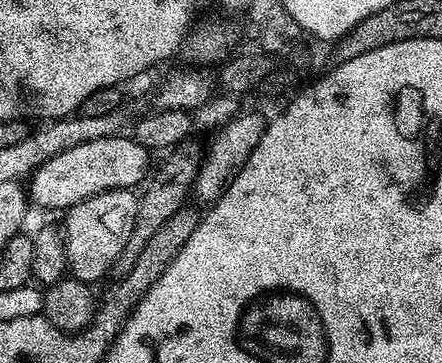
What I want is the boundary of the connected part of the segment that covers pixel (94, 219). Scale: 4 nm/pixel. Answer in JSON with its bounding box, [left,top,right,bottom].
[63,190,139,284]

